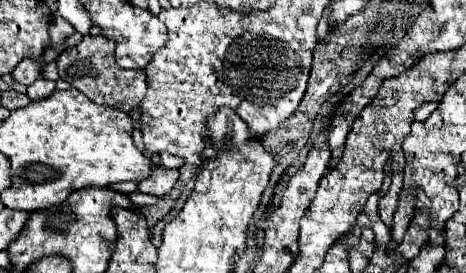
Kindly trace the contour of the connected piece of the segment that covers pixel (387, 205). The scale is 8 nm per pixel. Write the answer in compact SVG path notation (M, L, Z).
M383 194L379 198L379 218L385 222L387 228L393 226L393 214L395 214L395 210L397 210L397 200L391 198L389 194Z

